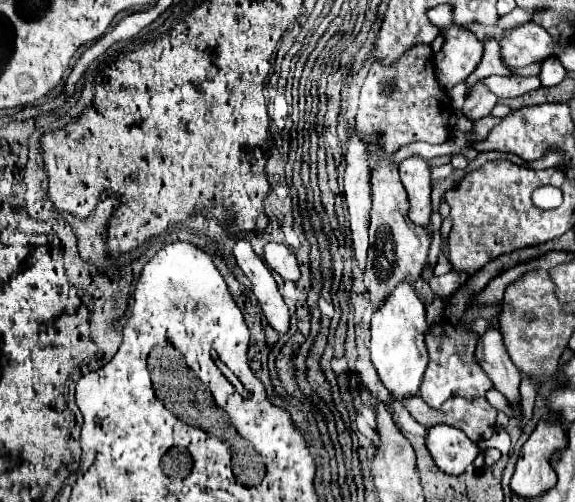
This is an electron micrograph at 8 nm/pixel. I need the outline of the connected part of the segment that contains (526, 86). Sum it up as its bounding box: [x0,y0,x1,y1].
[481,76,541,98]

